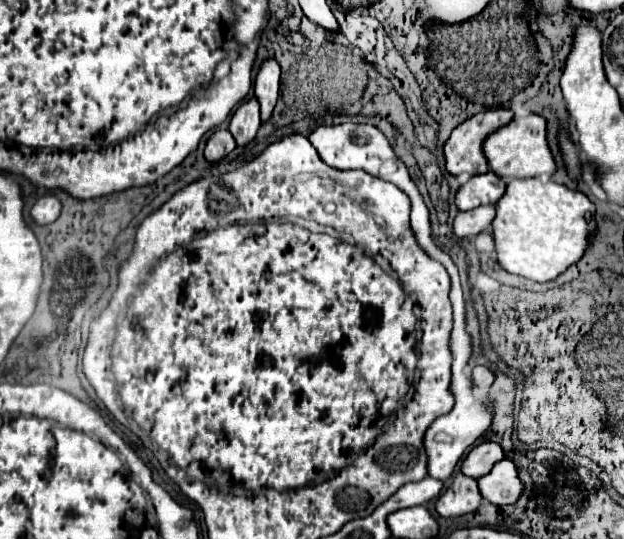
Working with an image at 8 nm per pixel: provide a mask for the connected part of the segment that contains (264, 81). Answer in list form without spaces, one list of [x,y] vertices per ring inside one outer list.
[[[267,60],[261,64],[257,78],[255,78],[255,98],[261,106],[261,122],[269,122],[273,108],[277,104],[279,92],[279,64],[275,60]]]

